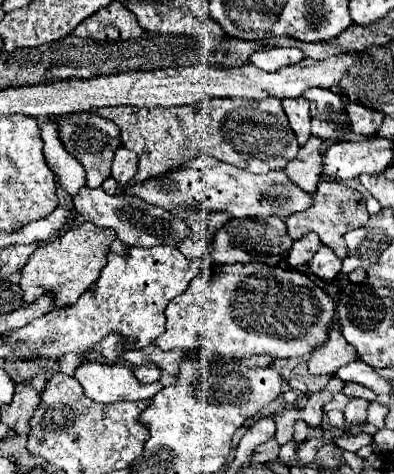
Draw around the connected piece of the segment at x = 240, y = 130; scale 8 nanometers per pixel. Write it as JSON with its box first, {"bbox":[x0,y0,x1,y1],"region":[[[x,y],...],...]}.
{"bbox":[96,98,300,186],"region":[[[216,98],[210,102],[172,108],[108,106],[98,108],[96,112],[118,124],[122,146],[138,154],[138,172],[126,186],[174,172],[174,168],[184,166],[200,154],[214,156],[220,162],[244,168],[252,174],[264,174],[284,168],[300,148],[282,110],[282,100],[276,98]]]}

